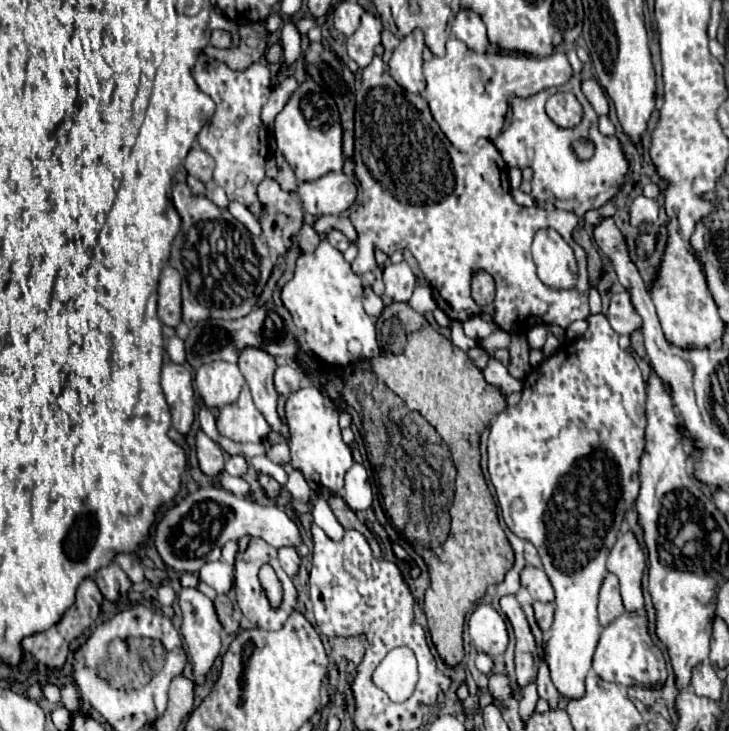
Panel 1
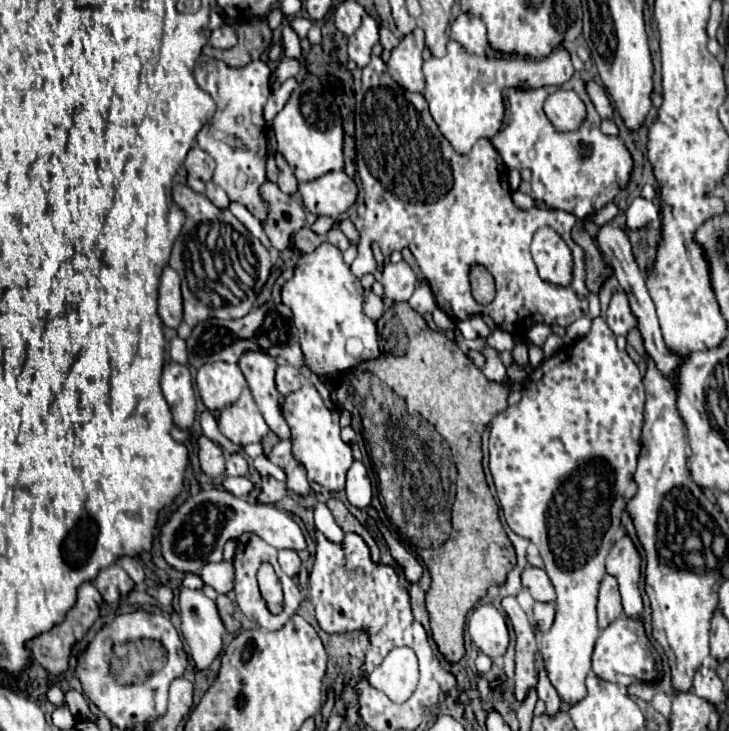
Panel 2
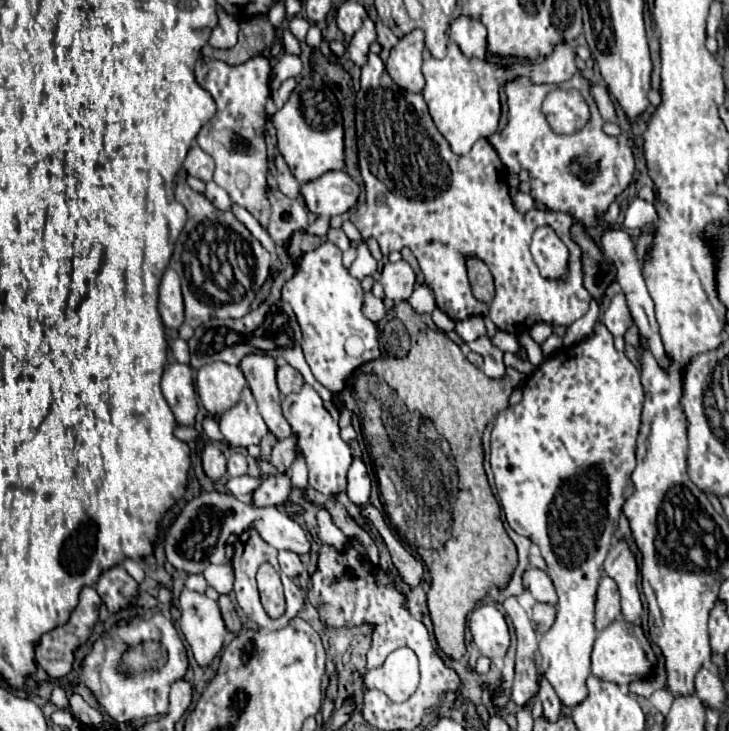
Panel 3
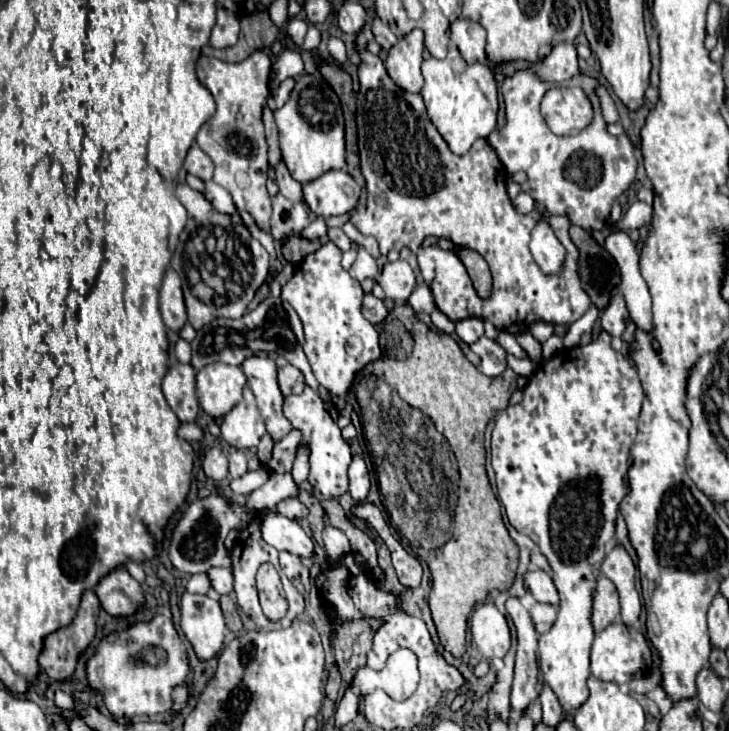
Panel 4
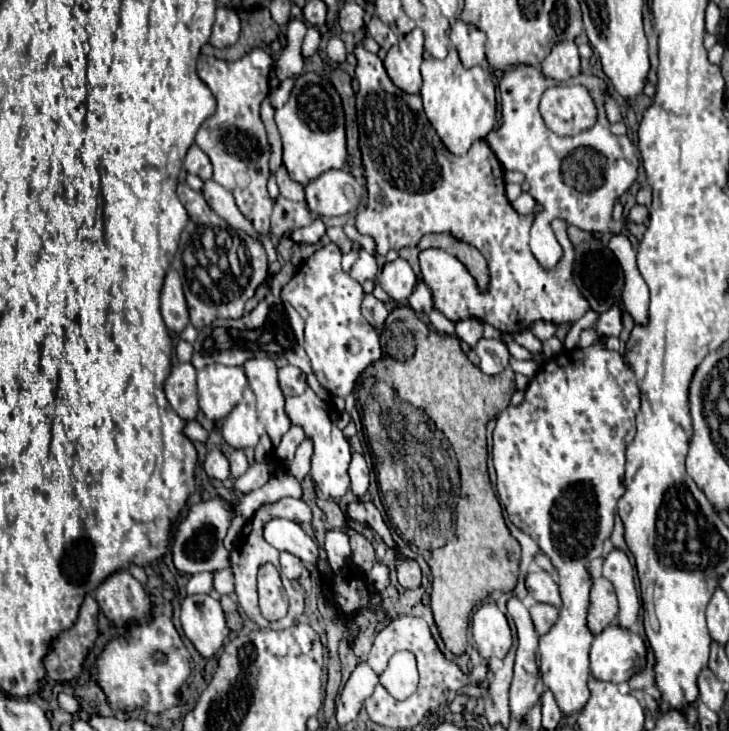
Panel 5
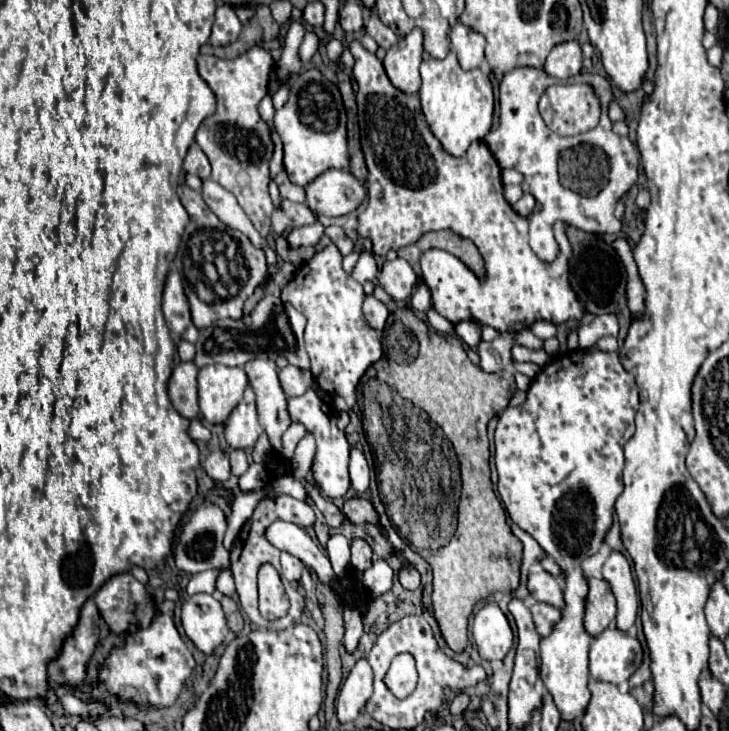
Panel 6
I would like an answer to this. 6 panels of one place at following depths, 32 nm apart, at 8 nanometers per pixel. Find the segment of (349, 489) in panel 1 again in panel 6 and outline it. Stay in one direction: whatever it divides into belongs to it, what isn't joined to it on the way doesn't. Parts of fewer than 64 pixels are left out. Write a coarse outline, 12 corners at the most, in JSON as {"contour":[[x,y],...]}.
{"contour":[[350,450],[350,480],[358,494],[370,482],[364,452]]}

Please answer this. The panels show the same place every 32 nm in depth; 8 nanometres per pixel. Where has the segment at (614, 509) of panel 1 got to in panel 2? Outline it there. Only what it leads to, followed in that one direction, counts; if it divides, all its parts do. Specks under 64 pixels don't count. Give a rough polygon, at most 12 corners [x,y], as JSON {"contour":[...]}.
{"contour":[[604,318],[490,430],[506,524],[546,564],[540,638],[586,696],[636,494],[638,366]]}

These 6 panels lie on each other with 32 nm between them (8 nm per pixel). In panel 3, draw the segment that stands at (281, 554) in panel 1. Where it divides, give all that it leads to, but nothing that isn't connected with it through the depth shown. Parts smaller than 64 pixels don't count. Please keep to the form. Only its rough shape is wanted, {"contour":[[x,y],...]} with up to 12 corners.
{"contour":[[282,550],[282,572],[288,578],[296,578],[304,568],[298,554]]}

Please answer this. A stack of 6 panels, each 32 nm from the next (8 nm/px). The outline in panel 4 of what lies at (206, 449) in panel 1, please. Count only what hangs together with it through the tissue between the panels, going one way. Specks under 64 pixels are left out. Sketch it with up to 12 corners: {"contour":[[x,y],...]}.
{"contour":[[210,448],[202,460],[208,478],[228,478],[228,458]]}

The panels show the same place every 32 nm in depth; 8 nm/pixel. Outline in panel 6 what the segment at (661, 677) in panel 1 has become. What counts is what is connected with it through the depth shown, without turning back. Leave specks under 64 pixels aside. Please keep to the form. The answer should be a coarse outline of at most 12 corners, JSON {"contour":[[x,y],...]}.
{"contour":[[606,628],[590,646],[590,676],[620,684],[642,656],[638,638]]}

